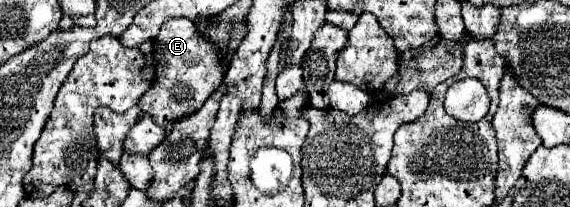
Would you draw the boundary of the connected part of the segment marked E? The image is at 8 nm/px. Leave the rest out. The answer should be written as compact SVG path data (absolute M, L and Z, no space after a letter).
M175 18L161 26L157 38L153 40L153 54L157 58L157 76L151 88L141 96L139 108L151 114L161 128L171 130L173 122L197 112L221 86L225 66L219 58L217 46L209 38L201 36L195 22L187 18Z

